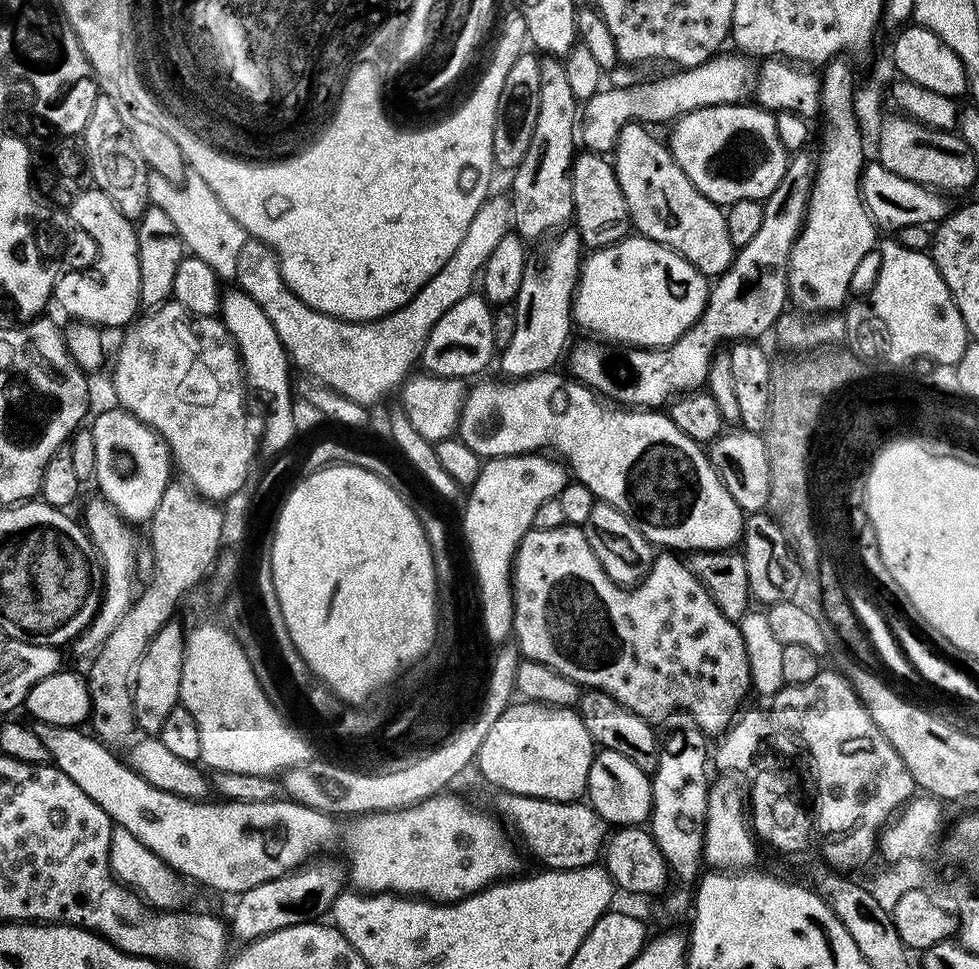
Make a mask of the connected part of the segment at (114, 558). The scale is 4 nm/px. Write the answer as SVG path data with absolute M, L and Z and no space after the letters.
M102 498L95 499L85 506L82 523L84 531L92 540L92 545L96 547L96 555L99 556L104 570L104 591L96 617L92 619L87 630L77 636L74 641L74 649L76 648L77 654L85 656L85 658L91 657L99 651L106 642L106 638L110 638L114 626L118 626L118 622L128 613L134 599L132 579L137 579L138 576L136 571L138 542L132 537L133 525L122 519L114 510L114 506L110 506L110 502L106 502Z

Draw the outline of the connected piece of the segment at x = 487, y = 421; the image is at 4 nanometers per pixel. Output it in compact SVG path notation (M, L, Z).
M549 370L547 372L539 372L537 376L512 378L504 382L508 384L480 384L477 388L469 387L464 398L464 408L460 412L459 441L464 443L466 447L469 447L474 454L481 458L526 456L529 454L540 454L545 450L549 453L557 452L557 454L552 454L555 454L567 465L571 475L579 483L586 485L595 494L597 501L604 501L610 506L616 507L645 536L651 545L659 546L661 544L659 546L661 549L680 550L676 548L685 548L685 553L688 554L699 551L719 552L721 550L731 549L733 546L741 543L744 535L746 514L740 509L738 502L734 502L730 490L726 490L726 486L720 481L720 476L712 468L712 463L708 460L705 449L680 430L668 414L660 410L625 410L620 406L613 407L611 403L605 402L597 393L593 392L587 384L581 384L575 378L563 380L558 373L559 371Z

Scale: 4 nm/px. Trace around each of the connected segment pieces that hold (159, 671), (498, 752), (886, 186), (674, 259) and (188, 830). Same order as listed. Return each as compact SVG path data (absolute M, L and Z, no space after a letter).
M176 622L166 623L162 626L162 630L158 630L146 654L142 654L138 662L136 675L132 681L132 697L134 698L136 727L141 733L159 734L162 730L162 722L166 722L170 710L174 710L180 704L185 643L185 629L180 629Z
M513 703L490 729L482 742L478 755L480 772L493 785L493 789L513 792L519 796L537 796L547 800L576 802L587 793L588 775L594 755L590 730L582 724L579 711L570 708L549 708L546 704Z
M879 162L865 163L860 174L860 197L864 200L866 210L872 223L884 234L900 234L904 228L918 226L928 228L952 215L954 204L951 204L945 193L928 188L918 182L910 182L910 178L902 178L902 174L894 174L894 170L886 170Z
M629 234L618 243L589 251L583 257L572 318L579 327L581 324L586 331L593 332L588 334L608 342L621 340L621 345L634 348L667 348L699 320L708 304L709 291L709 277L686 262L686 258L644 236Z
M41 720L31 725L34 734L42 740L43 746L49 751L51 763L70 782L74 782L106 814L113 825L130 830L138 842L147 846L155 856L168 863L168 867L181 877L189 876L216 892L233 892L239 894L258 886L262 882L270 882L288 872L295 872L305 862L323 850L327 844L336 840L337 817L307 808L306 805L297 804L289 798L277 798L266 802L238 802L223 798L209 798L207 800L191 800L182 798L178 794L170 794L166 790L158 790L158 786L150 786L146 778L128 767L123 759L115 756L113 749L95 735L89 734L80 726L58 726L47 724Z

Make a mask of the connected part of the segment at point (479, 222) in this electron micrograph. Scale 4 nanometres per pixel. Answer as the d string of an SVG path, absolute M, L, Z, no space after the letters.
M489 195L484 205L478 210L478 214L474 214L474 218L466 230L466 238L462 238L458 250L454 250L454 254L450 254L450 262L446 262L446 266L442 266L442 270L438 270L438 274L434 274L434 278L430 278L430 282L426 282L422 286L422 290L418 294L414 294L414 298L410 298L410 302L406 302L404 308L394 310L380 320L367 322L340 320L336 316L327 316L306 306L306 302L302 302L302 298L298 298L298 294L294 294L294 290L290 290L290 286L282 278L280 260L276 257L276 251L261 240L249 238L242 246L242 250L238 253L235 283L243 292L256 297L262 310L266 310L266 318L270 318L274 330L278 330L278 338L288 352L289 361L295 367L297 364L304 371L302 373L307 374L312 380L332 388L348 400L361 406L368 406L368 404L378 403L383 396L390 395L392 391L393 395L403 385L406 377L413 371L412 363L415 365L420 359L422 350L426 346L426 338L430 334L430 330L434 330L434 322L438 322L438 318L442 318L442 314L446 314L446 310L450 310L450 306L454 306L454 302L462 302L462 298L470 295L473 291L472 283L475 280L477 283L478 274L483 273L484 263L490 258L490 254L494 254L494 246L498 246L498 242L502 242L502 238L509 235L509 232L509 197L507 195Z

